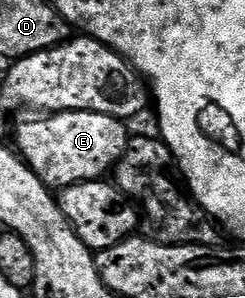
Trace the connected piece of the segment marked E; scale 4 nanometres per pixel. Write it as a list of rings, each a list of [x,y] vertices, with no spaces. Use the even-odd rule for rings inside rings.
[[[58,111],[44,117],[33,117],[17,127],[16,150],[22,159],[29,164],[36,175],[50,188],[64,189],[76,183],[86,183],[88,179],[101,179],[114,170],[118,161],[124,157],[131,146],[131,134],[126,120],[108,115],[106,111]]]

